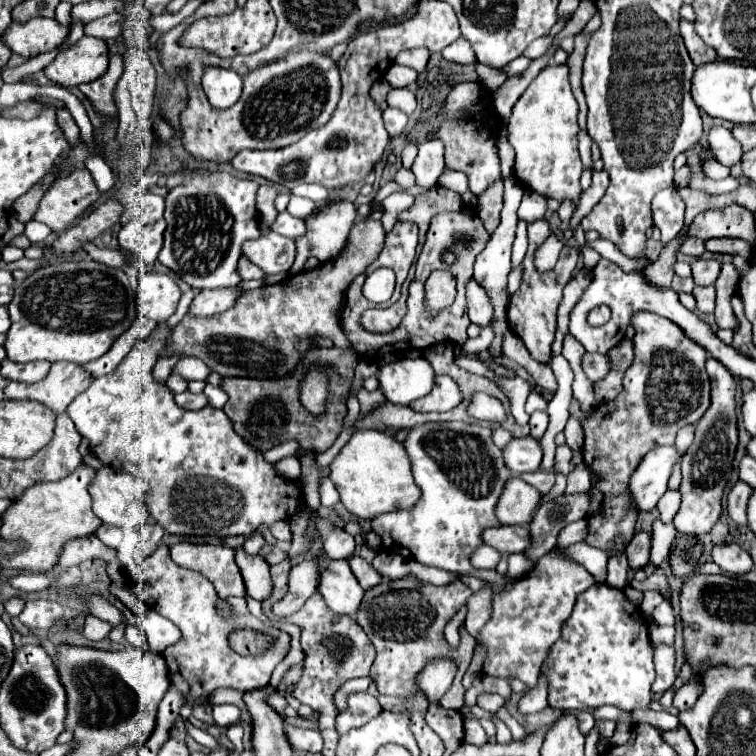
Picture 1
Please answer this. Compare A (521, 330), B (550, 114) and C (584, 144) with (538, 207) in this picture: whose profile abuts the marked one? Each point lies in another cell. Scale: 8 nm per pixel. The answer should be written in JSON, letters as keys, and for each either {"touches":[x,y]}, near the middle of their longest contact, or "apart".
{"A":{"touches":[535,220]},"B":{"touches":[537,193]},"C":"apart"}

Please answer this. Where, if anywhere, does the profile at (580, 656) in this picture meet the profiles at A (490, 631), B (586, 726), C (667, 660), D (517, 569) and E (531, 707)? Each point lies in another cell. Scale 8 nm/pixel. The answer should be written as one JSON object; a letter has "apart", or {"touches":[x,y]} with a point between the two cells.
{"A":{"touches":[562,626]},"B":{"touches":[582,710]},"C":{"touches":[654,671]},"D":"apart","E":{"touches":[546,689]}}

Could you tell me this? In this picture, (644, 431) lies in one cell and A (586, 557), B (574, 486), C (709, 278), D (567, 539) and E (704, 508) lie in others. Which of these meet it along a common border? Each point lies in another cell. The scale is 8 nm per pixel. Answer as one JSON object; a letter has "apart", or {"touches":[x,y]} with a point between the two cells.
{"A":{"touches":[597,548]},"B":{"touches":[587,469]},"C":"apart","D":{"touches":[587,529]},"E":{"touches":[710,389]}}

